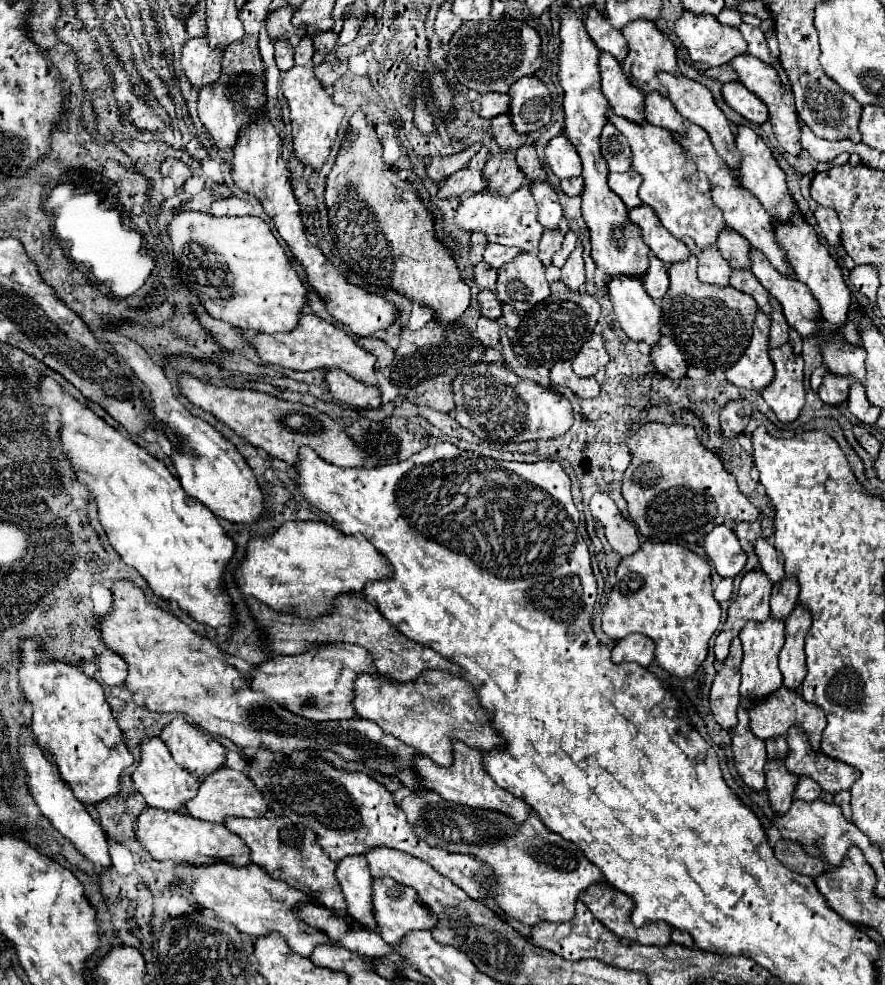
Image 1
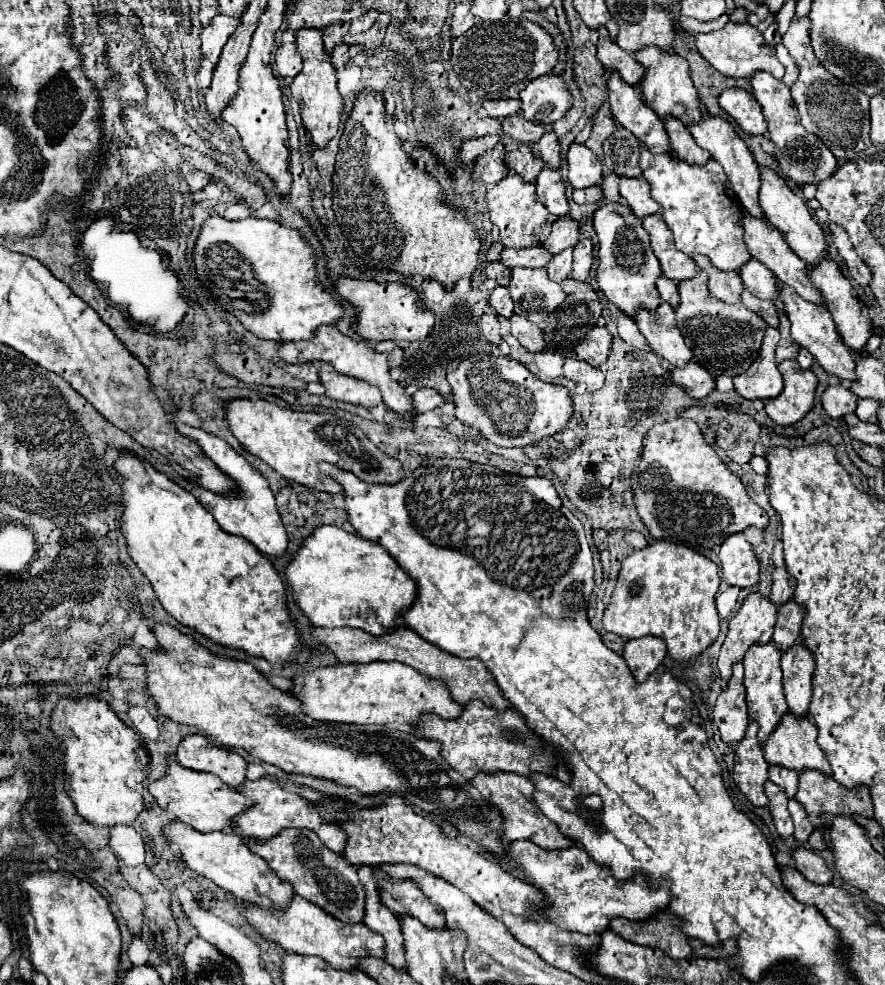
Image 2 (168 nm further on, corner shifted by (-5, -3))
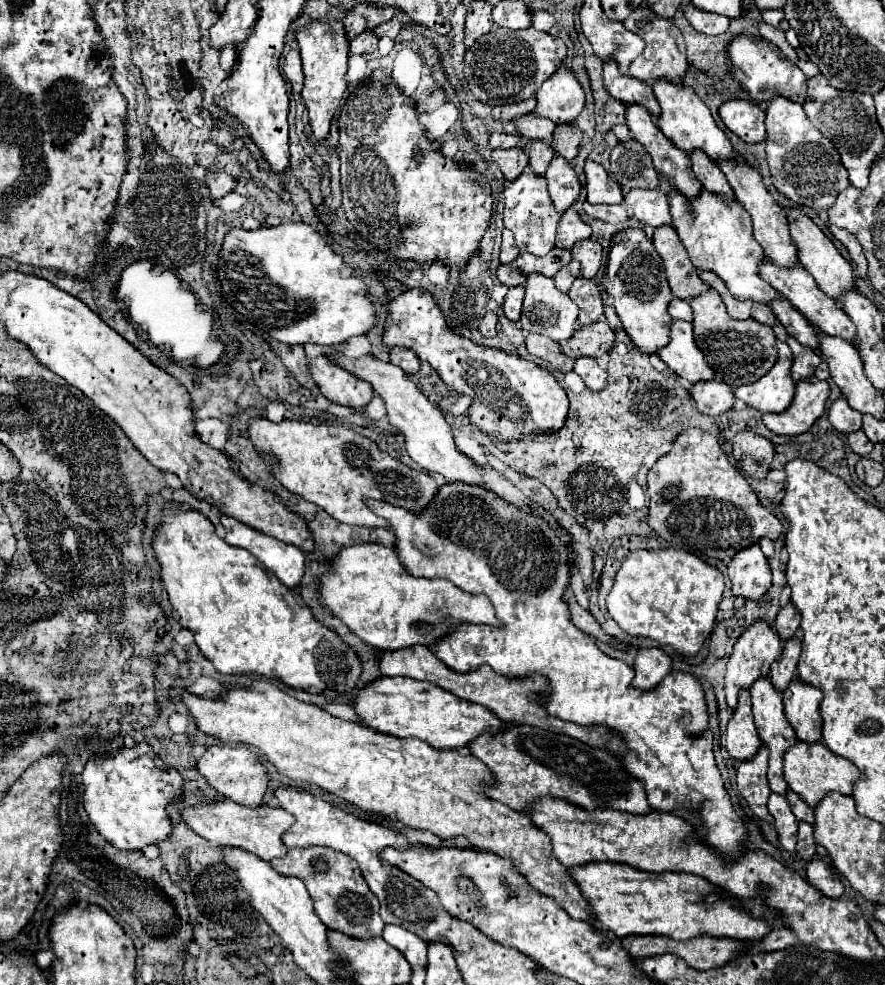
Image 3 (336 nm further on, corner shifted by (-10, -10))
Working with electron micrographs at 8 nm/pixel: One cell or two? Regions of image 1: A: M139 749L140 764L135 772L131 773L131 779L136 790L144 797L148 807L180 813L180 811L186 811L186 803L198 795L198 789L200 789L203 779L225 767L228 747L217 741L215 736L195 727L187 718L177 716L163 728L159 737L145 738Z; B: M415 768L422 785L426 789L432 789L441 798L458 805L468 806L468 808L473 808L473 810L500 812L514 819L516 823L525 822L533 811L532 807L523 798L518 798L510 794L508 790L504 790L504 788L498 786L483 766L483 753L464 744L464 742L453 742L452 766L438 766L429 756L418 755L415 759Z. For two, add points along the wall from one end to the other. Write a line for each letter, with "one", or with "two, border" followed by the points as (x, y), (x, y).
A: two, border (159, 736), (169, 749), (169, 754), (177, 763), (193, 775), (203, 778)
B: one

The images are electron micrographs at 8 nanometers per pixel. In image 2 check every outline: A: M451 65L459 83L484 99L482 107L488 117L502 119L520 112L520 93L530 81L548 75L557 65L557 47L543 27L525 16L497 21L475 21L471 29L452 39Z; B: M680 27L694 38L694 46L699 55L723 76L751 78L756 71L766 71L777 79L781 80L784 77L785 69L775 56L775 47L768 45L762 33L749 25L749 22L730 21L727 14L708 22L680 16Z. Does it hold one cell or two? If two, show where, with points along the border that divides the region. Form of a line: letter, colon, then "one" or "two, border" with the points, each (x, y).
A: two, border (519, 98), (502, 98), (485, 100)
B: two, border (729, 19), (718, 29), (706, 32), (700, 31), (692, 36)

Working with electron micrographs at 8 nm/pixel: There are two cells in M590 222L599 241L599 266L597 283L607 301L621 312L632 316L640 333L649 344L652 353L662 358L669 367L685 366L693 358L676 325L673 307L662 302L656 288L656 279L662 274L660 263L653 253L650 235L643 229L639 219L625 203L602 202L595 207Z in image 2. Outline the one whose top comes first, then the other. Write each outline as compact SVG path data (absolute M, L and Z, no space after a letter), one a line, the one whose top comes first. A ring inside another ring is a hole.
M602 202L595 207L590 222L599 241L599 266L596 270L597 283L607 301L628 316L639 307L655 309L662 300L656 288L656 279L662 274L660 263L653 253L650 235L643 229L639 219L625 203Z
M661 302L652 310L639 307L634 310L632 319L651 352L662 358L669 367L682 367L694 360L693 352L685 345L677 328L673 307L667 302Z

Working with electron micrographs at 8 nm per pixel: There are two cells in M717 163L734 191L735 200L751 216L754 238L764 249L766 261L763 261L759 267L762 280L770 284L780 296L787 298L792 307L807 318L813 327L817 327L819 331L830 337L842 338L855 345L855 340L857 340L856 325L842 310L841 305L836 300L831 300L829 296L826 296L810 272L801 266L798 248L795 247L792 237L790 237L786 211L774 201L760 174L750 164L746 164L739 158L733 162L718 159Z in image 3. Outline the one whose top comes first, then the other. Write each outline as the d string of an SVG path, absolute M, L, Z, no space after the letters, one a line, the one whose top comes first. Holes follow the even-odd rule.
M739 158L733 162L718 159L717 163L734 191L735 200L751 216L754 238L764 249L766 259L782 269L794 268L800 263L800 259L798 248L795 247L792 237L790 237L786 211L774 201L760 174L750 164L746 164Z
M766 259L759 267L759 273L762 280L770 284L780 296L787 298L791 302L792 307L807 318L813 327L817 327L819 331L830 337L842 338L855 345L855 340L857 340L856 325L850 320L846 312L842 310L841 305L836 300L831 300L829 296L826 296L820 290L813 276L810 275L806 268L801 266L801 263L794 266L794 268L782 269Z

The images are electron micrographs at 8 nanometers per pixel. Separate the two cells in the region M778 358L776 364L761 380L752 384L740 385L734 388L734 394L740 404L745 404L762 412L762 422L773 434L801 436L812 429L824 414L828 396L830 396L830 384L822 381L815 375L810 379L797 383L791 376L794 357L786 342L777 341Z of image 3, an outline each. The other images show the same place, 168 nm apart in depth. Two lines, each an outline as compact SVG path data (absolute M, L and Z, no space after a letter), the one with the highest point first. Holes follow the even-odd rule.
M777 341L776 364L761 380L734 388L740 404L745 404L765 413L780 413L792 404L796 392L796 381L791 376L794 357L786 342Z
M815 375L796 383L792 404L780 413L765 413L762 422L773 434L801 436L812 429L824 414L830 384Z

